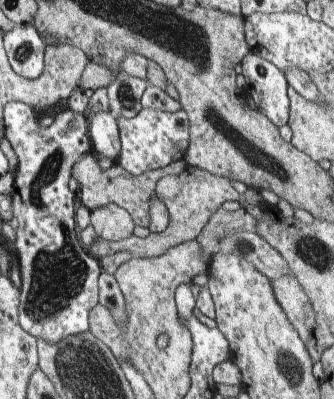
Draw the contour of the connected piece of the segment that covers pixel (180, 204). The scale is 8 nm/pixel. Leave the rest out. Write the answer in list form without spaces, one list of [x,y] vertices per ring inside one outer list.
[[[188,165],[177,176],[171,174],[161,178],[156,184],[156,196],[165,204],[169,216],[169,224],[163,232],[151,233],[145,238],[132,235],[117,242],[97,238],[91,247],[91,255],[100,260],[108,254],[115,254],[115,252],[125,250],[125,252],[130,252],[133,258],[137,259],[158,257],[168,248],[173,248],[185,241],[196,240],[205,224],[209,222],[211,214],[219,210],[223,202],[237,202],[241,198],[241,195],[231,185],[229,179],[215,176],[191,165]]]

